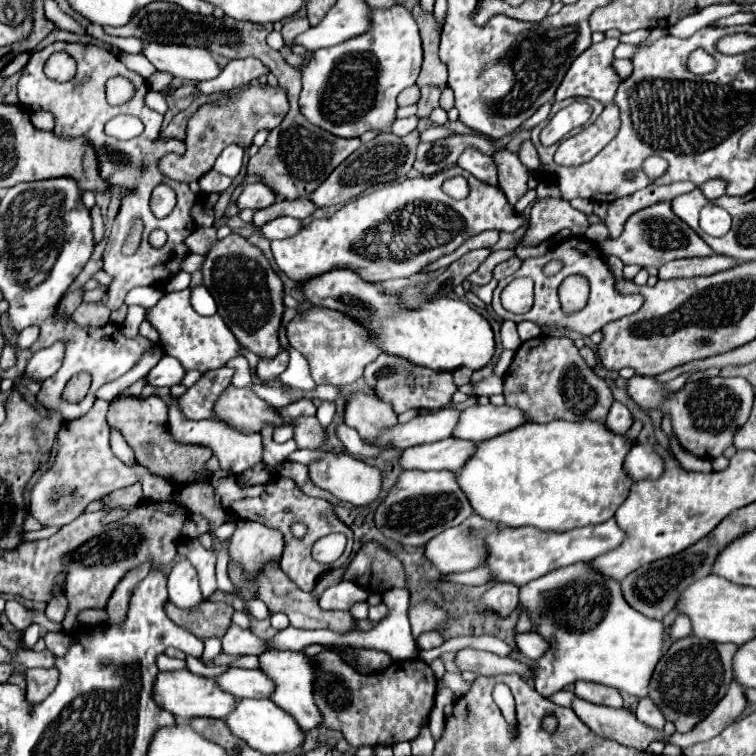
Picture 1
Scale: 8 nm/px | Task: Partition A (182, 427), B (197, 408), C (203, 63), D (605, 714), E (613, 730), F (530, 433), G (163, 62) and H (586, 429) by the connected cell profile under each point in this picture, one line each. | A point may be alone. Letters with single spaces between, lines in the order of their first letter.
A
B
C G
D E
F H

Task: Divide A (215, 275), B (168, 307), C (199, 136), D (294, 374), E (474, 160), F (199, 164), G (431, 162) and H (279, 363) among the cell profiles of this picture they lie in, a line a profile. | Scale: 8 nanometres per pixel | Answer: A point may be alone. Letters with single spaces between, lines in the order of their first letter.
A
B
C F
D
E
G
H

